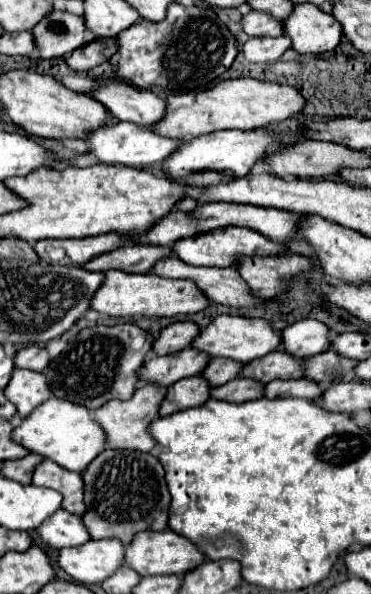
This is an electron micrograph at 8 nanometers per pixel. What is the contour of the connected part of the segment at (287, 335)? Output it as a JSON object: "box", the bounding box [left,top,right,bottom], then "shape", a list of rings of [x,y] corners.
{"box":[281,319,329,357],"shape":[[[303,319],[281,331],[281,347],[295,357],[313,357],[327,351],[329,327],[315,319]]]}

